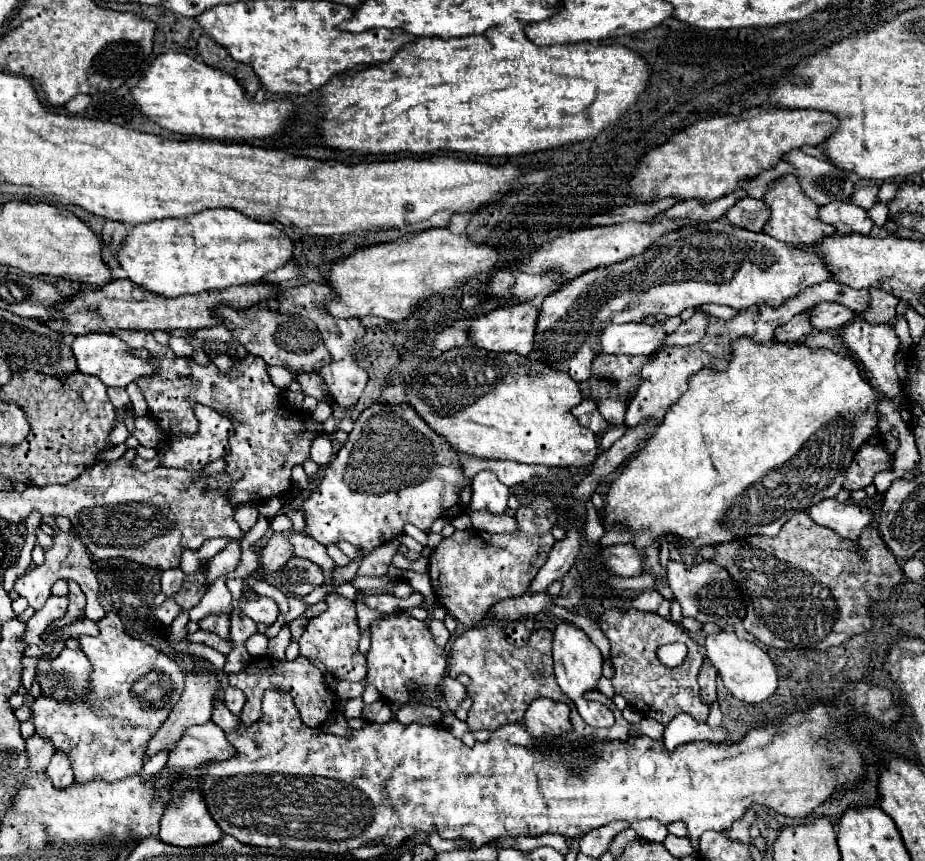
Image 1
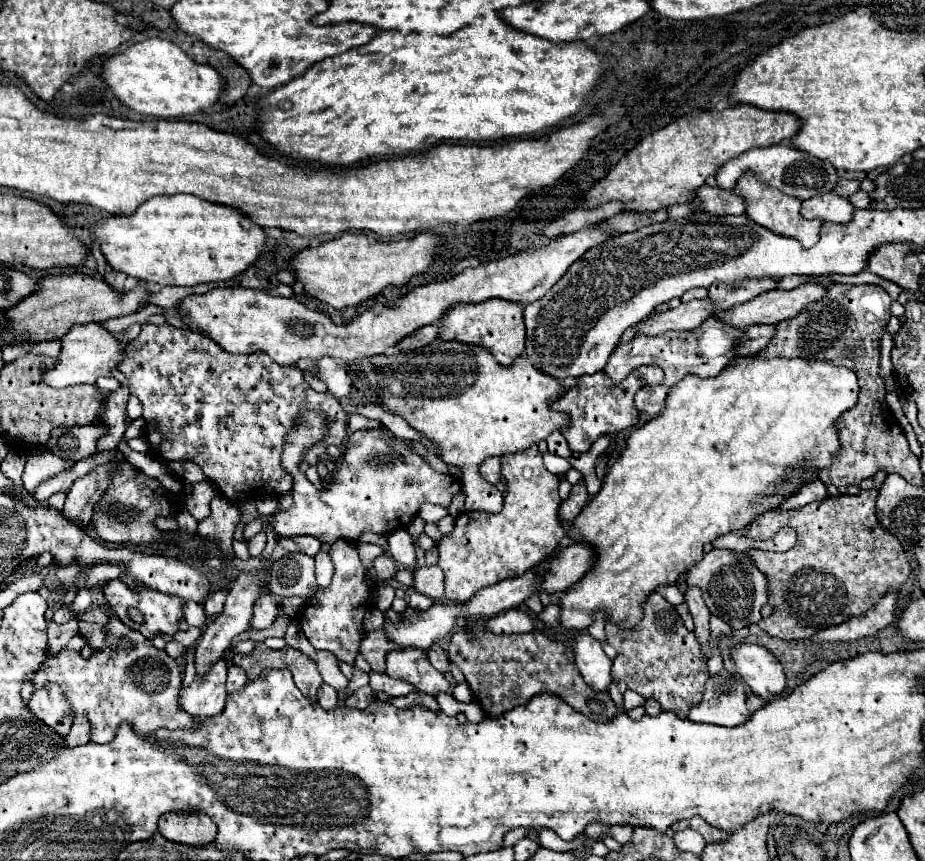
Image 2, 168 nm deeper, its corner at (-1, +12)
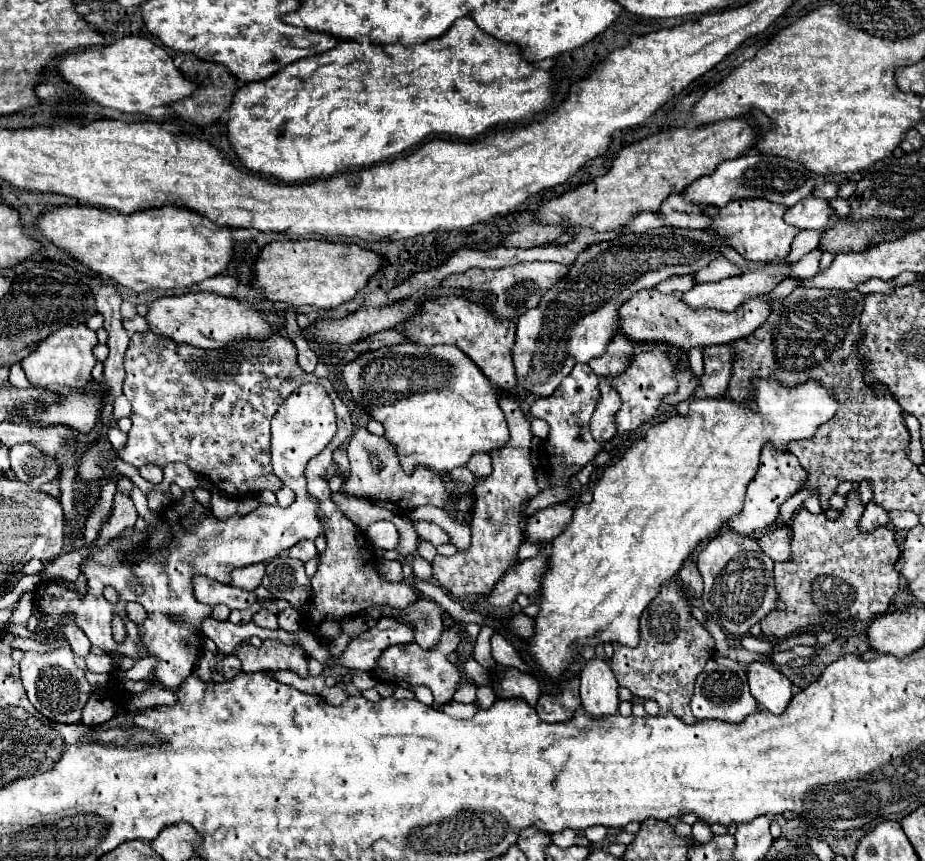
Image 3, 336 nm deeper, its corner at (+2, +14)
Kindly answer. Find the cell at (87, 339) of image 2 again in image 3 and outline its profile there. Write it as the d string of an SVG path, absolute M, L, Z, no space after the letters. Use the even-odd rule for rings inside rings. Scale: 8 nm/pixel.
M85 324L79 326L65 326L63 330L53 332L49 338L41 340L41 346L37 350L31 350L27 358L21 360L21 366L35 388L81 388L91 378L91 368L95 366L93 346L97 344L97 336L93 330L89 330Z

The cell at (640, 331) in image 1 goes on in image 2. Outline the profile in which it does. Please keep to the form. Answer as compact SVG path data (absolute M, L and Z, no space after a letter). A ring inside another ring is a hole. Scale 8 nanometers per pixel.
M692 300L688 304L680 304L674 310L666 310L662 314L652 314L652 318L640 320L636 324L636 334L658 336L668 330L690 330L700 326L712 314L712 306L708 300Z

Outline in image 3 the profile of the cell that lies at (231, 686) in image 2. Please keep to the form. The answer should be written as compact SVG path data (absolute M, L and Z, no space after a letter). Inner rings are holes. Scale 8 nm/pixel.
M229 654L223 658L221 662L221 674L225 676L225 680L233 680L237 674L241 672L241 662L235 654Z

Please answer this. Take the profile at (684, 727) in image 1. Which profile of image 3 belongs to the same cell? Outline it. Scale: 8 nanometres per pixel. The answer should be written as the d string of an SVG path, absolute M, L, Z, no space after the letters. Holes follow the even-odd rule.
M713 656L695 682L695 694L691 698L691 712L695 714L695 718L697 720L743 722L745 716L749 716L757 710L759 710L759 704L751 696L749 686L747 686L747 670L731 658Z

